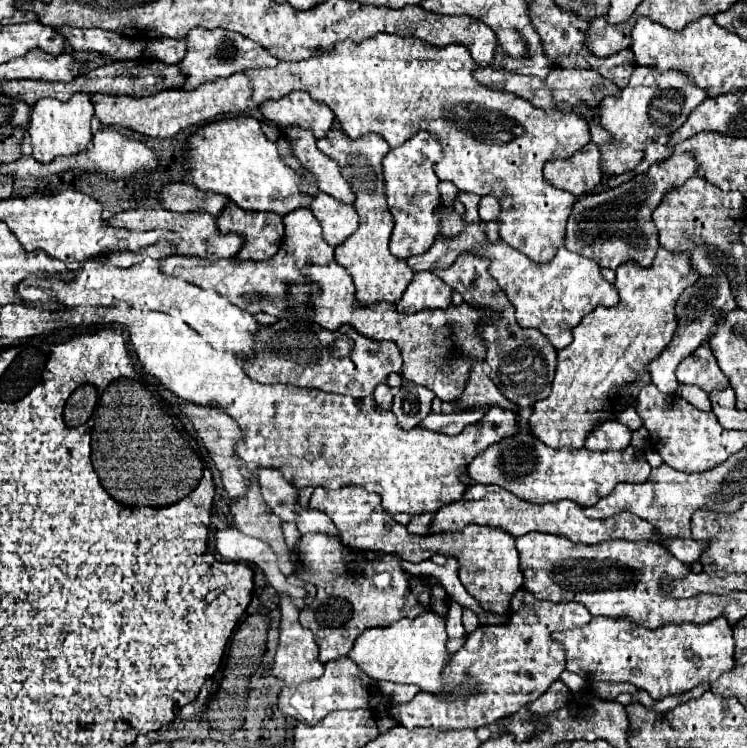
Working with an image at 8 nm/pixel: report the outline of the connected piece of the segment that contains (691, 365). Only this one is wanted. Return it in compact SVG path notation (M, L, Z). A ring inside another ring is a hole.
M708 342L700 344L698 354L692 354L680 362L680 368L676 368L676 378L678 378L678 382L696 384L706 392L728 386L728 380L722 374L722 370L718 368Z

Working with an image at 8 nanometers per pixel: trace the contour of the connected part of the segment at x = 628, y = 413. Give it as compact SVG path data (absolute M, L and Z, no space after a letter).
M626 408L626 410L622 410L620 414L618 414L618 420L622 422L622 424L626 424L628 428L632 428L632 430L638 430L640 426L642 426L642 418L638 416L638 412L636 412L636 408Z

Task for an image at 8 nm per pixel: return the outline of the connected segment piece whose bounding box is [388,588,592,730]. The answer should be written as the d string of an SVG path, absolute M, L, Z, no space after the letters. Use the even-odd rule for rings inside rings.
M520 588L510 600L510 622L502 626L478 626L472 634L468 634L464 646L452 656L452 662L444 672L446 682L452 686L464 680L464 672L472 674L472 680L480 684L478 696L470 700L438 700L428 692L418 692L412 702L390 702L388 714L392 714L398 724L408 730L416 726L434 730L476 730L480 726L494 724L504 716L512 716L522 706L544 694L544 690L548 690L564 670L564 650L550 638L550 632L584 626L590 618L592 614L582 604L548 604L548 600L536 600L536 596L532 598L532 592L524 592L524 588Z

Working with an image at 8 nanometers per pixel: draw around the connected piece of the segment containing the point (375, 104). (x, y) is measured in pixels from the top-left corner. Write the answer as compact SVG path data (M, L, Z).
M376 34L374 38L362 40L354 44L354 40L342 40L328 52L316 50L308 60L298 62L278 62L274 68L256 68L248 72L236 72L224 80L212 80L208 84L200 84L194 90L164 90L144 98L130 96L106 96L92 94L92 104L96 110L96 118L102 124L124 126L136 130L146 136L170 138L190 126L206 124L216 116L224 114L242 114L246 110L258 108L262 102L274 98L282 98L294 90L308 92L314 100L320 100L332 108L338 122L342 124L342 132L350 138L360 138L364 134L380 134L390 148L400 146L412 134L426 130L438 136L444 158L436 164L436 176L440 182L452 182L460 192L472 194L492 194L500 200L502 212L498 216L500 222L500 238L512 248L520 250L534 262L548 262L556 254L560 246L564 246L566 220L570 216L574 196L540 196L540 174L544 162L552 158L568 158L584 144L590 142L588 124L576 112L558 112L558 110L540 110L532 106L528 100L496 92L478 84L472 78L472 70L476 62L468 54L464 46L450 44L444 48L430 46L428 42L418 40L416 36L388 36Z

